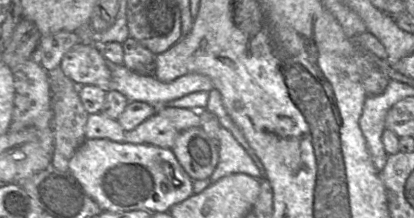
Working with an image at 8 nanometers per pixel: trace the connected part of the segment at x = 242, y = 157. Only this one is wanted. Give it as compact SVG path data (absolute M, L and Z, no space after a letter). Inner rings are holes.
M225 128L219 130L219 161L210 178L193 181L193 192L198 194L221 178L235 173L244 173L259 180L259 169L245 149Z

